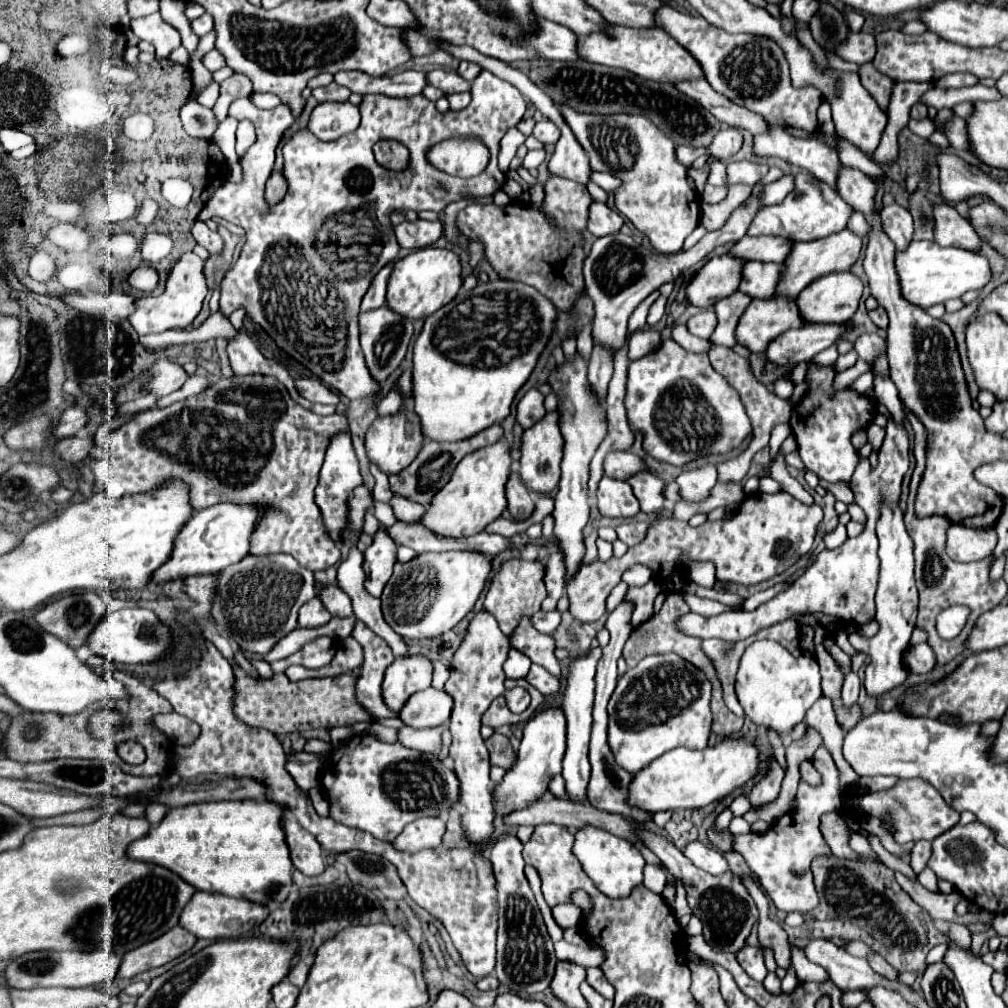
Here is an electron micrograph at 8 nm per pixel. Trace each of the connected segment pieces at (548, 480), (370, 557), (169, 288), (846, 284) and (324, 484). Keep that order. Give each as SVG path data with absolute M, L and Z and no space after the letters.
M548 412L540 422L528 428L522 436L522 458L520 458L520 476L538 494L550 494L558 486L560 462L562 462L562 432L560 432L560 412Z
M384 526L374 536L374 544L364 552L364 558L366 590L374 596L380 596L386 580L392 576L392 566L396 564L396 544L386 534Z
M188 252L168 272L164 294L150 298L136 298L136 310L128 316L128 322L132 322L138 334L154 334L164 332L168 328L186 328L198 316L204 296L206 296L206 280L202 274L202 259L193 252Z
M852 272L826 274L798 294L798 308L808 322L846 322L858 310L864 284Z
M350 430L346 432L338 432L332 440L330 446L326 450L326 458L320 470L320 482L316 488L316 504L324 516L324 524L328 528L328 532L334 536L336 542L342 542L342 534L348 526L348 498L352 494L352 490L356 486L362 484L362 476L360 476L360 468L358 468L358 458L356 458L356 450L352 446L352 436Z

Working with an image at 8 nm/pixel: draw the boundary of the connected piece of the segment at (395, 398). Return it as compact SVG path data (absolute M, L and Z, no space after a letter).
M394 382L392 388L390 388L390 392L382 398L382 402L380 402L380 406L378 406L378 416L396 414L402 406L404 406L404 398L402 398L402 394L398 394L398 386L396 386L396 382Z

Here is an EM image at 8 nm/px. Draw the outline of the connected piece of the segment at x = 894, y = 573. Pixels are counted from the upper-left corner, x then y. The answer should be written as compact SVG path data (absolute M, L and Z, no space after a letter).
M880 504L880 518L878 518L878 540L880 540L880 582L876 592L876 620L880 622L880 630L874 638L860 640L850 636L854 648L860 648L870 656L870 664L864 672L864 686L868 696L880 698L882 694L890 692L892 688L900 686L908 672L902 662L902 654L910 646L910 636L916 626L916 612L918 612L918 590L914 584L914 542L904 526L904 512L894 504Z

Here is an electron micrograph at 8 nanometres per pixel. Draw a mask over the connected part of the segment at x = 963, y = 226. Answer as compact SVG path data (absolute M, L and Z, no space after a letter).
M949 204L935 205L934 218L934 240L940 246L956 246L978 252L982 242L974 234L974 228L966 218L962 218Z

